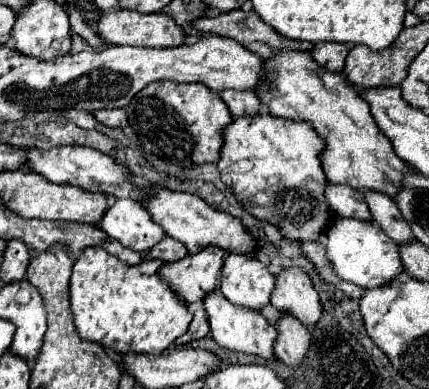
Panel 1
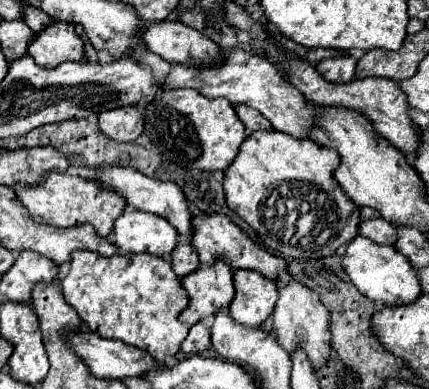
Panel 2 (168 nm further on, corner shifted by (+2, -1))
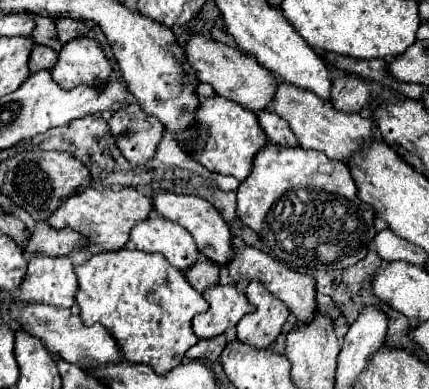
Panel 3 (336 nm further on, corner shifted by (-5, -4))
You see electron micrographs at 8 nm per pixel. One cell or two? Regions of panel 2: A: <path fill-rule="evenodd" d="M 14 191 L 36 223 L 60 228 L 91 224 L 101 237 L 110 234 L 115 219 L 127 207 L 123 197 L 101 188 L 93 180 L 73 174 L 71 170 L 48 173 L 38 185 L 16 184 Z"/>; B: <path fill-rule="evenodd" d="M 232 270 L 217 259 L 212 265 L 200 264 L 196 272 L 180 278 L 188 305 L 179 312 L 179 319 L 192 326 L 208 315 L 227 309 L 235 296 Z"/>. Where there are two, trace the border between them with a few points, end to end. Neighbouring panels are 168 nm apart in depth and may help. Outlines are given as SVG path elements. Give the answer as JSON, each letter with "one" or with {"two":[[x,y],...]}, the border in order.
{"A":"one","B":"one"}

